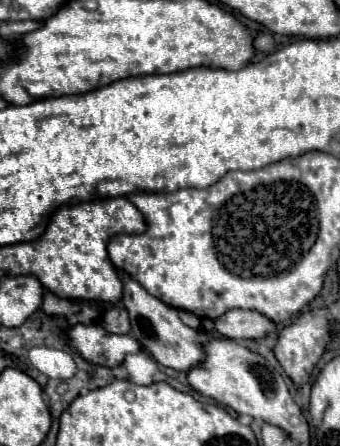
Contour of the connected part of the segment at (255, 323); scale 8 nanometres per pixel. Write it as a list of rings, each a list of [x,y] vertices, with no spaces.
[[[229,309],[215,321],[215,331],[227,339],[257,339],[275,329],[273,321],[267,321],[261,313]]]

